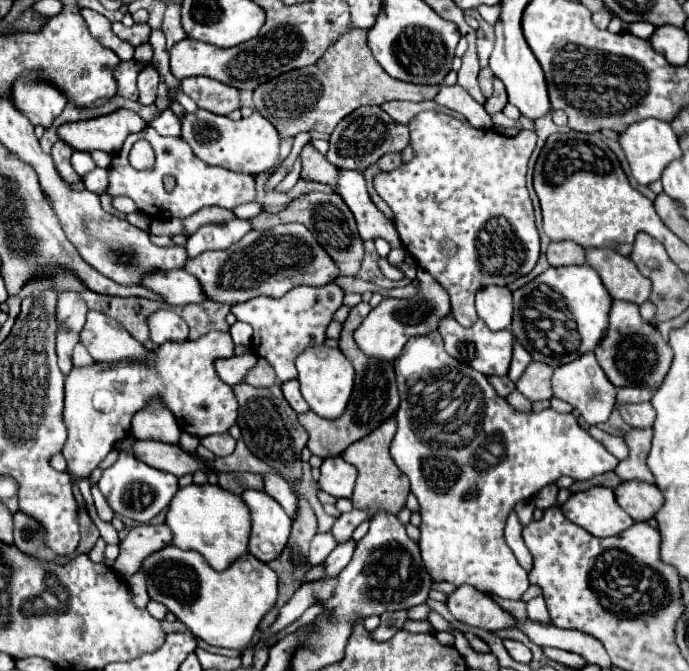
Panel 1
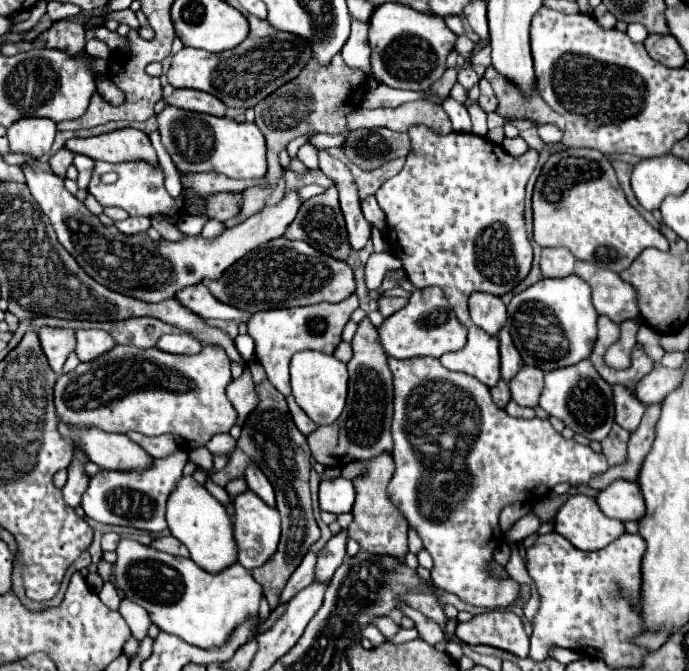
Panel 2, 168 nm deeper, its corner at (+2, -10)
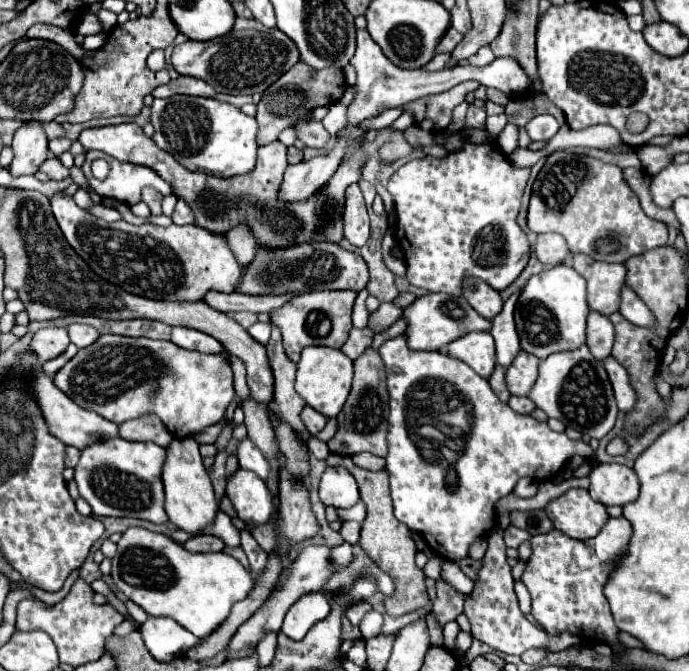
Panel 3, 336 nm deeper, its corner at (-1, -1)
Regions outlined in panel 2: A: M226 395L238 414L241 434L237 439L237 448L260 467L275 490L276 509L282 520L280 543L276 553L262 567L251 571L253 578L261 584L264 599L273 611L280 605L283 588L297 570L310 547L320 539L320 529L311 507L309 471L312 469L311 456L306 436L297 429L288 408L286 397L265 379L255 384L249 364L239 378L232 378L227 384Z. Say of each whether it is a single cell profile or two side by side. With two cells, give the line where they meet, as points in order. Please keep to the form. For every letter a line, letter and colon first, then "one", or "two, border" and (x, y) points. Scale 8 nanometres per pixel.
A: two, border (256, 384), (257, 402), (240, 424)

